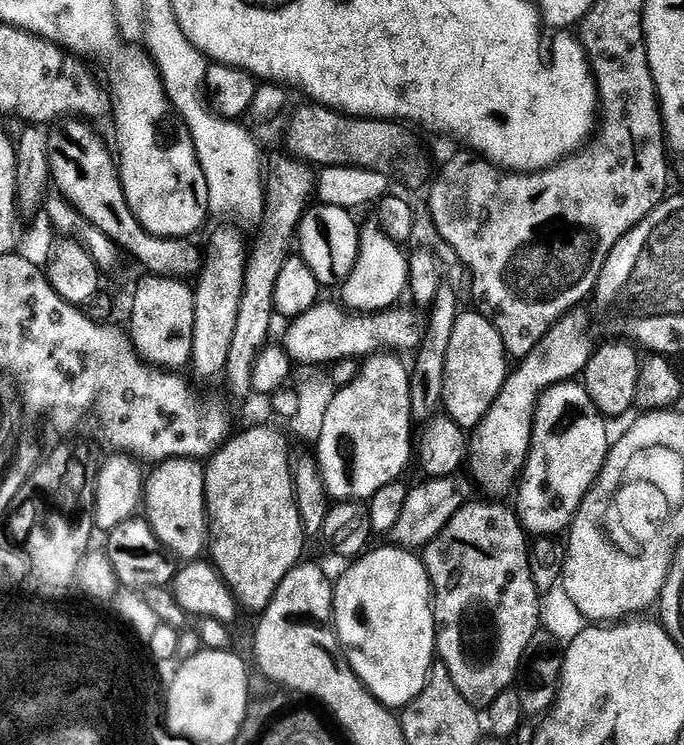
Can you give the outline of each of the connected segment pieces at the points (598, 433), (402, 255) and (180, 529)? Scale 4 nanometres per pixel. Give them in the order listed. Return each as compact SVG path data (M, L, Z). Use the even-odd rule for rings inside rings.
M563 380L554 384L541 394L536 401L536 414L532 417L532 441L528 455L523 461L524 477L520 480L520 489L516 492L514 511L525 533L535 537L555 537L556 532L563 533L571 525L572 517L580 508L584 495L592 488L593 481L600 473L610 447L608 440L609 421L594 406L590 394L583 383L576 380Z
M379 223L360 228L360 253L350 278L342 285L343 303L357 312L383 312L399 305L409 291L408 256L401 245L395 244L384 233Z
M191 456L161 460L146 476L143 511L160 543L180 562L196 562L210 548L210 521L206 498L205 465Z

